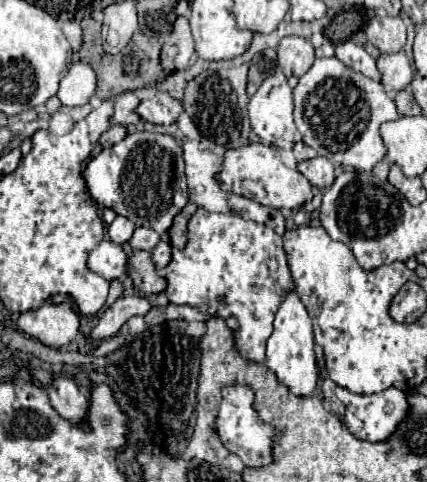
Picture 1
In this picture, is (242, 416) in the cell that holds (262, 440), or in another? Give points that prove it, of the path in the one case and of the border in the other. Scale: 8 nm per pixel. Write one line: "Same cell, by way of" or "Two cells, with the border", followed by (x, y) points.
Same cell, by way of (247, 430)

